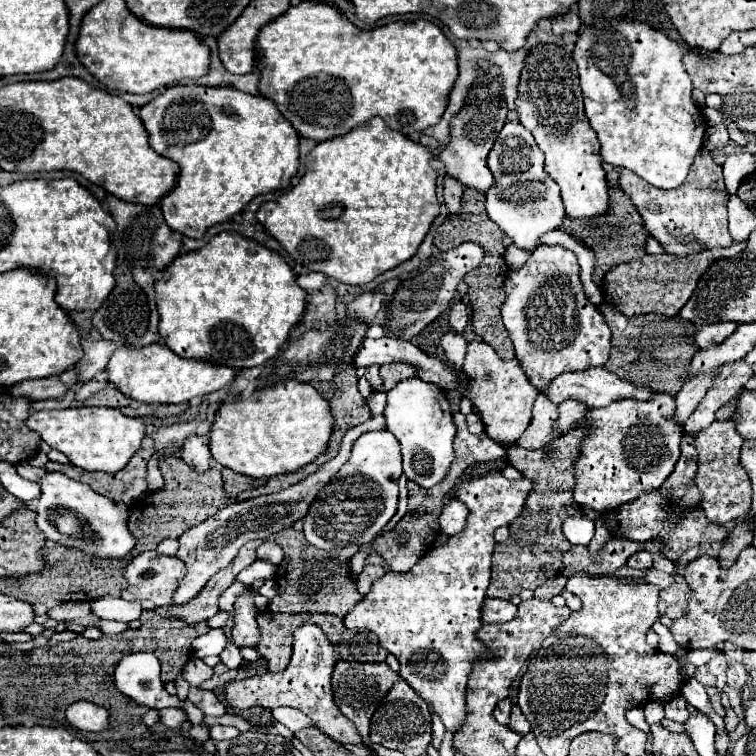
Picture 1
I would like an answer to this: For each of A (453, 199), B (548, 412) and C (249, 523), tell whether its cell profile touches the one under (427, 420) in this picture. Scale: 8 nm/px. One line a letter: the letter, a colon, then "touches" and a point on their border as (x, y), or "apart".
A: apart
B: apart
C: touches (384, 420)

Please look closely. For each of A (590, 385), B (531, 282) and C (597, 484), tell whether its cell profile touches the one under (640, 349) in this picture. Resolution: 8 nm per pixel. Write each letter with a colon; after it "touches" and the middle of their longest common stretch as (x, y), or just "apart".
A: touches (627, 380)
B: touches (610, 333)
C: touches (664, 392)

